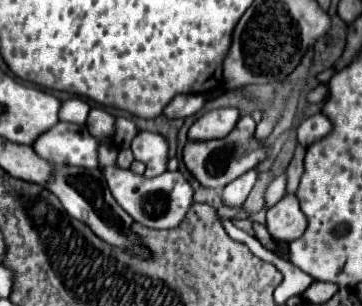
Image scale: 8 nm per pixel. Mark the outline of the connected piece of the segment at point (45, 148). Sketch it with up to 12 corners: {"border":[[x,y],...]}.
{"border":[[59,122],[33,150],[55,166],[99,168],[87,126]]}

